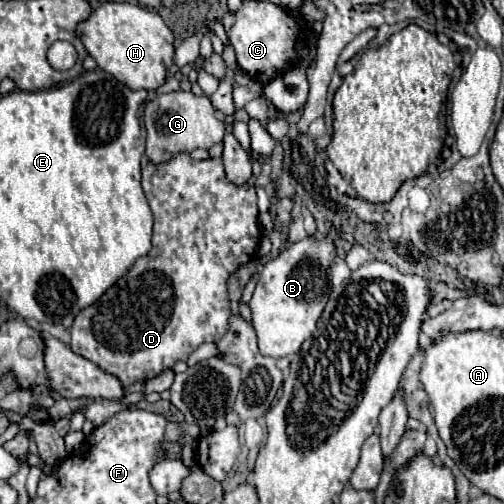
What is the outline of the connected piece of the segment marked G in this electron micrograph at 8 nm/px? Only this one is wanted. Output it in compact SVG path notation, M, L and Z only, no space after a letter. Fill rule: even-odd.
M171 91L165 95L157 95L147 103L143 111L143 121L147 129L147 159L151 163L167 163L179 153L191 153L195 149L211 149L215 143L223 141L225 123L213 115L211 101L203 97L195 97L187 91Z

